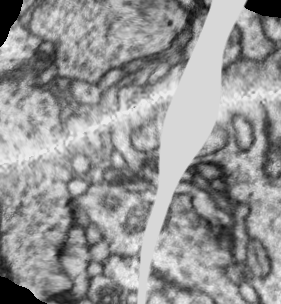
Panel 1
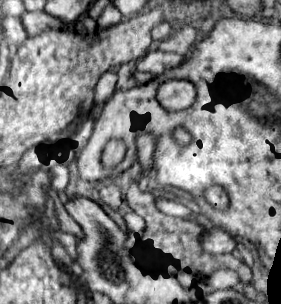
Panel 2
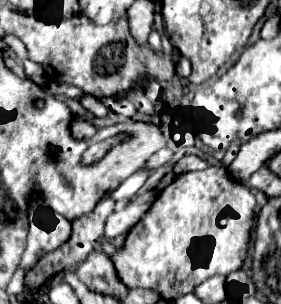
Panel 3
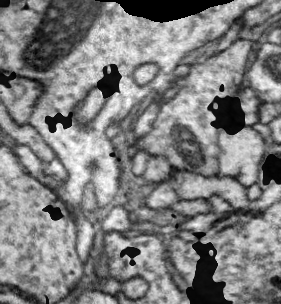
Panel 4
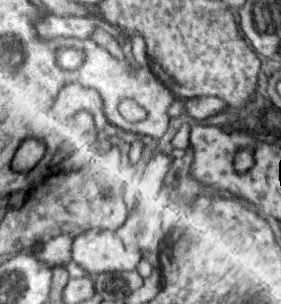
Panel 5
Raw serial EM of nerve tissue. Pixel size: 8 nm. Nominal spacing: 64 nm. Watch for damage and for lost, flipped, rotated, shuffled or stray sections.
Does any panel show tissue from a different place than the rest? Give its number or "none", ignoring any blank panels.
none

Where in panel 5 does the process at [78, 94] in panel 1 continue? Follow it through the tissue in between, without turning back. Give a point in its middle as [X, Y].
[202, 108]

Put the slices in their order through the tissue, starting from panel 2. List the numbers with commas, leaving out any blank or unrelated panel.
2, 5, 4, 3, 1

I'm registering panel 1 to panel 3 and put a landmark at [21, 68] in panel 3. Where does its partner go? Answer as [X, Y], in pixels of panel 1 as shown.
[253, 255]

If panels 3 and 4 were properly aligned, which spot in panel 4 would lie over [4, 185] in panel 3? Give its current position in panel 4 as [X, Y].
[70, 48]

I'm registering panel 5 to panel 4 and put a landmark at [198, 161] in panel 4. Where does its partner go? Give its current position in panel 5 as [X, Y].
[119, 207]

